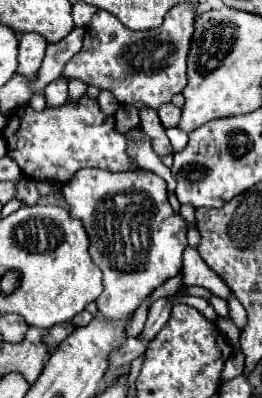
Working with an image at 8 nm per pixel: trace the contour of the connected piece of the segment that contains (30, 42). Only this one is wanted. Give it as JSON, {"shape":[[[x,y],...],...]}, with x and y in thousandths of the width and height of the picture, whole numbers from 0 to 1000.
{"shape":[[[92,83],[76,93],[76,118],[69,118],[69,188],[92,193],[130,193],[160,163],[168,133],[176,133],[176,98],[145,83]]]}

